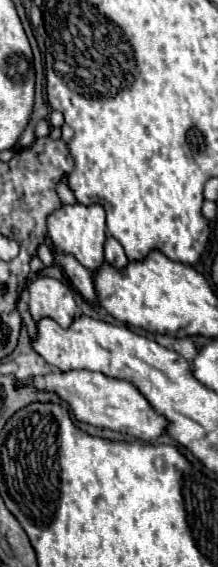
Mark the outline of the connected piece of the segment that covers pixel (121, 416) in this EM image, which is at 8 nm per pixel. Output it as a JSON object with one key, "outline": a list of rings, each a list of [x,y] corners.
{"outline":[[[56,370],[46,376],[32,376],[26,380],[20,380],[20,384],[26,384],[26,382],[34,384],[40,390],[58,392],[70,404],[76,420],[88,422],[92,426],[102,426],[102,428],[110,428],[116,432],[124,432],[144,442],[154,442],[170,426],[170,420],[162,418],[162,414],[158,414],[150,406],[150,402],[142,396],[142,392],[134,384],[126,380],[118,380],[118,378],[108,378],[100,372],[88,372],[88,370],[58,372]]]}

